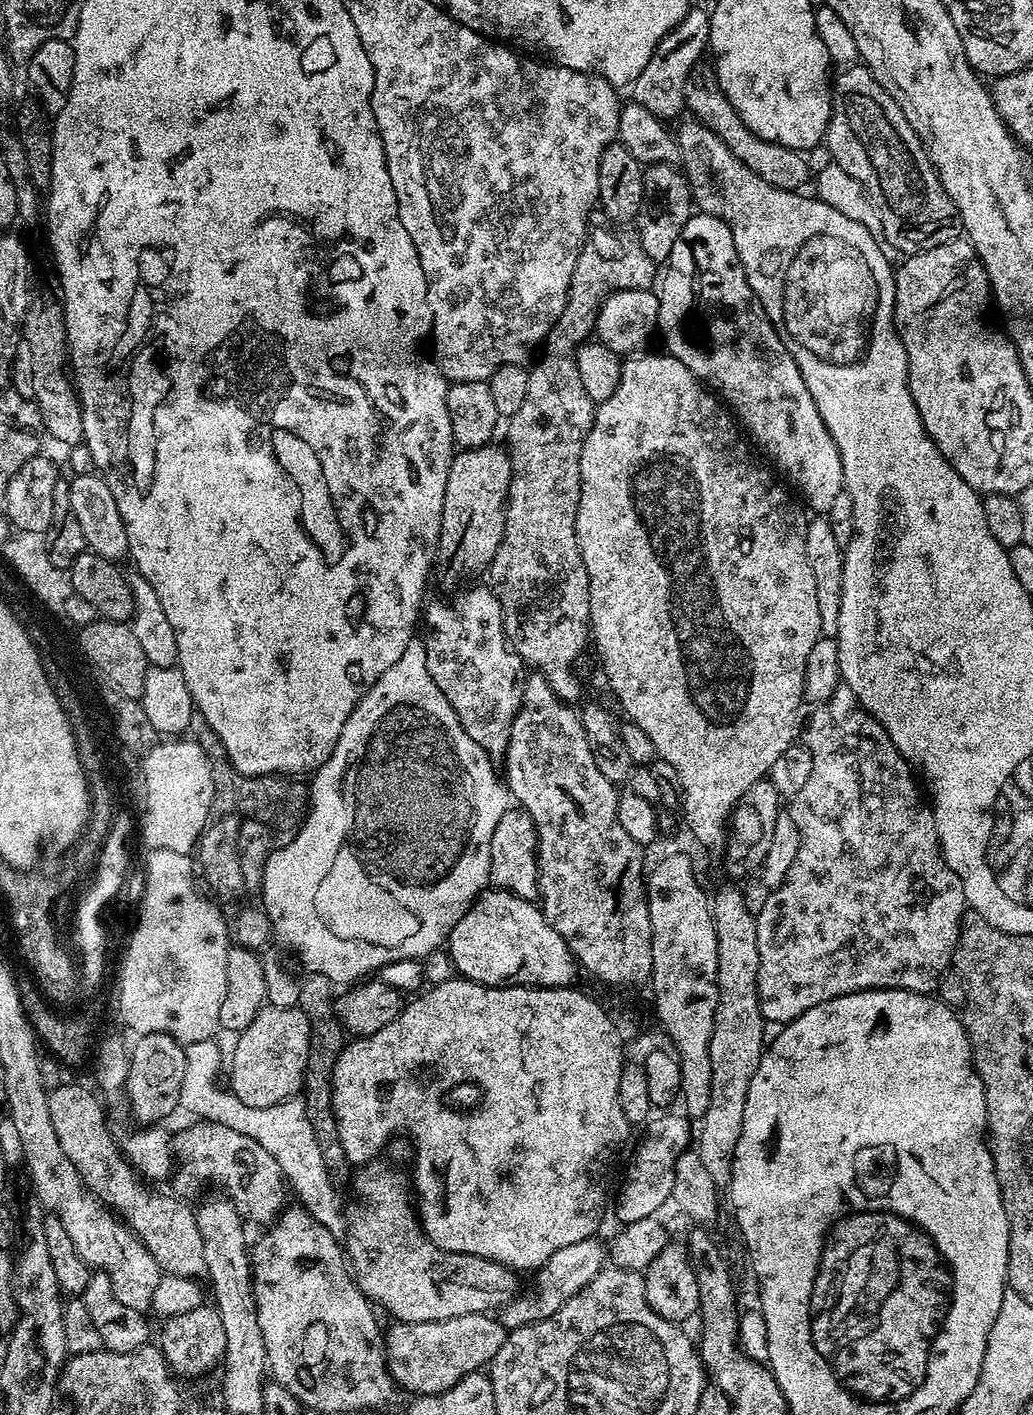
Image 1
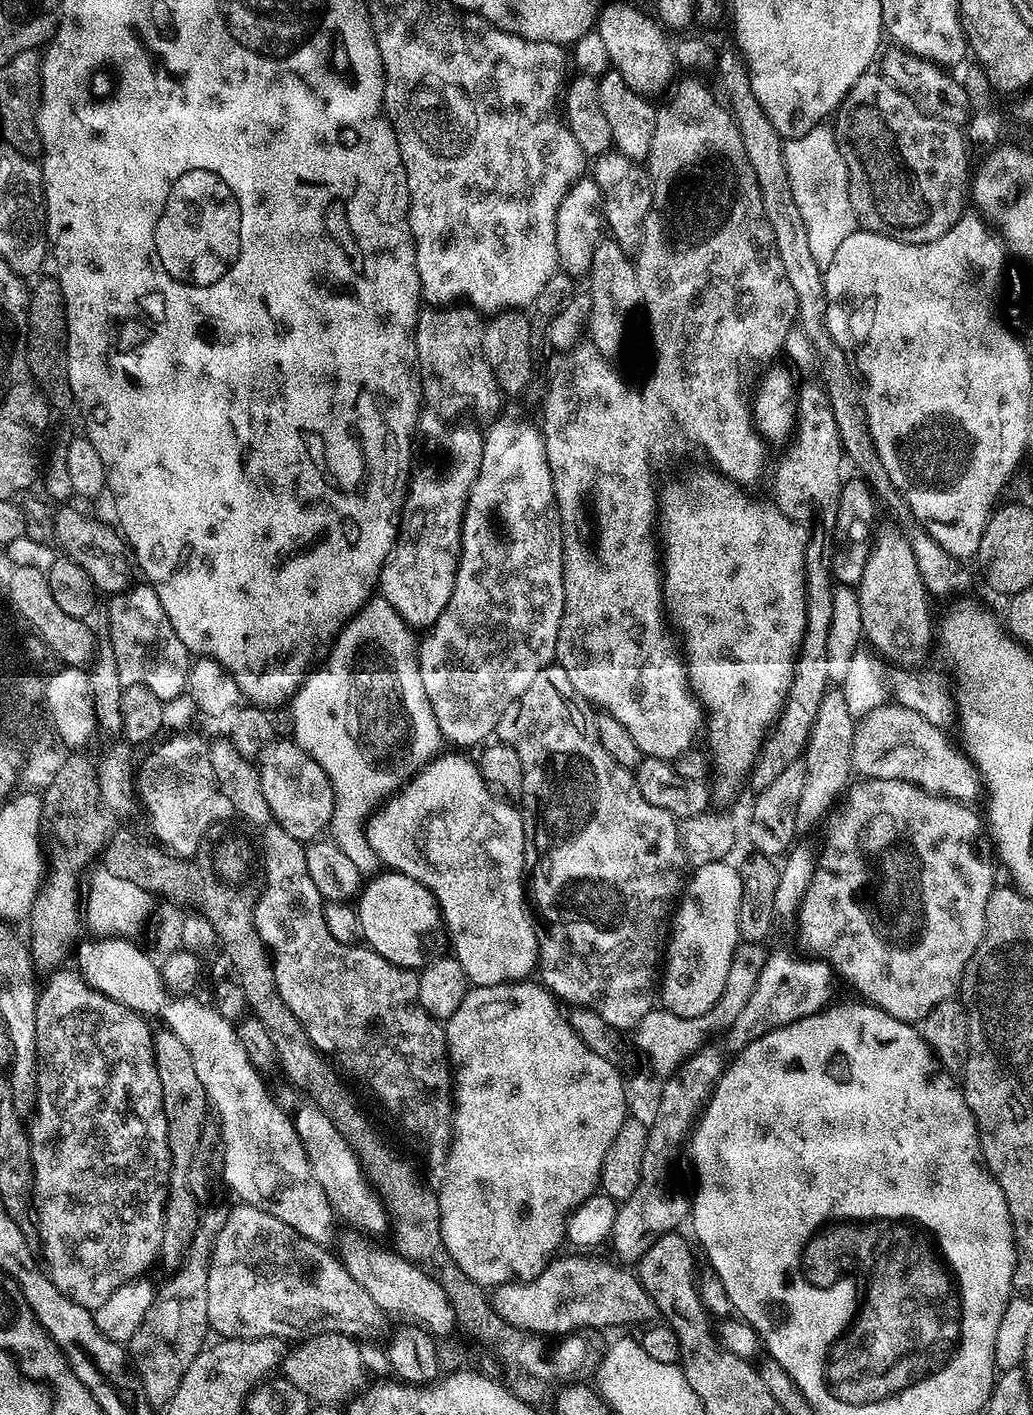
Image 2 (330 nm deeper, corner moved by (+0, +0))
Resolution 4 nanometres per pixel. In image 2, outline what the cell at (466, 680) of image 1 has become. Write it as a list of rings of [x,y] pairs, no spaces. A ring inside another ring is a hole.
[[[431,410],[421,415],[418,428],[428,435],[428,448],[436,457],[411,473],[404,507],[400,509],[396,545],[380,568],[378,592],[409,628],[427,630],[446,610],[454,590],[464,511],[468,492],[474,486],[474,478],[478,478],[484,438],[472,429],[475,427],[449,426]]]

